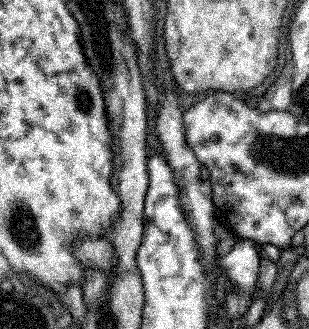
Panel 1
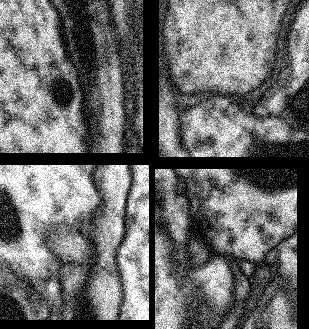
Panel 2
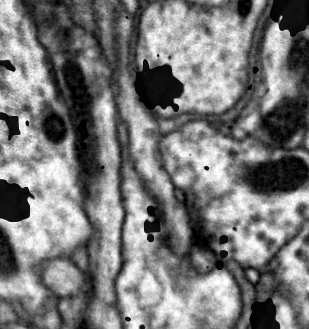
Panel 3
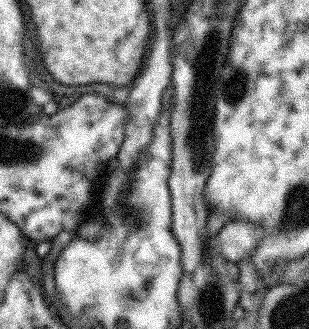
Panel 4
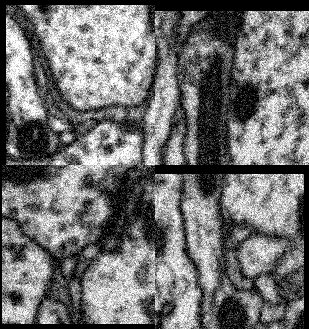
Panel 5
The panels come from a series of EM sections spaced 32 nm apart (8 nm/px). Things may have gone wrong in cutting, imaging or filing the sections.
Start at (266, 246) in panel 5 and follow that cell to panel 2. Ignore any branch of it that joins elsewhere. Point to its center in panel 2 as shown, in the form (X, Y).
(68, 244)

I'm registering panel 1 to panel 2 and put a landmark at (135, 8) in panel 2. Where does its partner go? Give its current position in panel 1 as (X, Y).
(152, 12)

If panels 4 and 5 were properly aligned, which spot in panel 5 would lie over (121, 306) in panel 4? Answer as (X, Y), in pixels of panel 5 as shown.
(151, 318)

